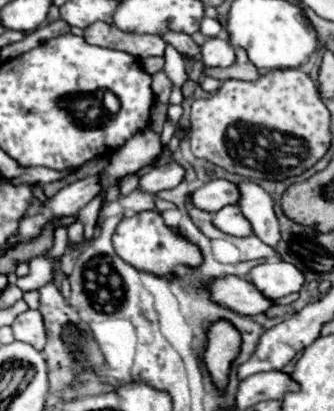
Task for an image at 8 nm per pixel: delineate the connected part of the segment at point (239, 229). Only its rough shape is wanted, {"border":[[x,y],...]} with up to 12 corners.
{"border":[[236,205],[212,215],[212,223],[228,235],[252,235],[250,221]]}

